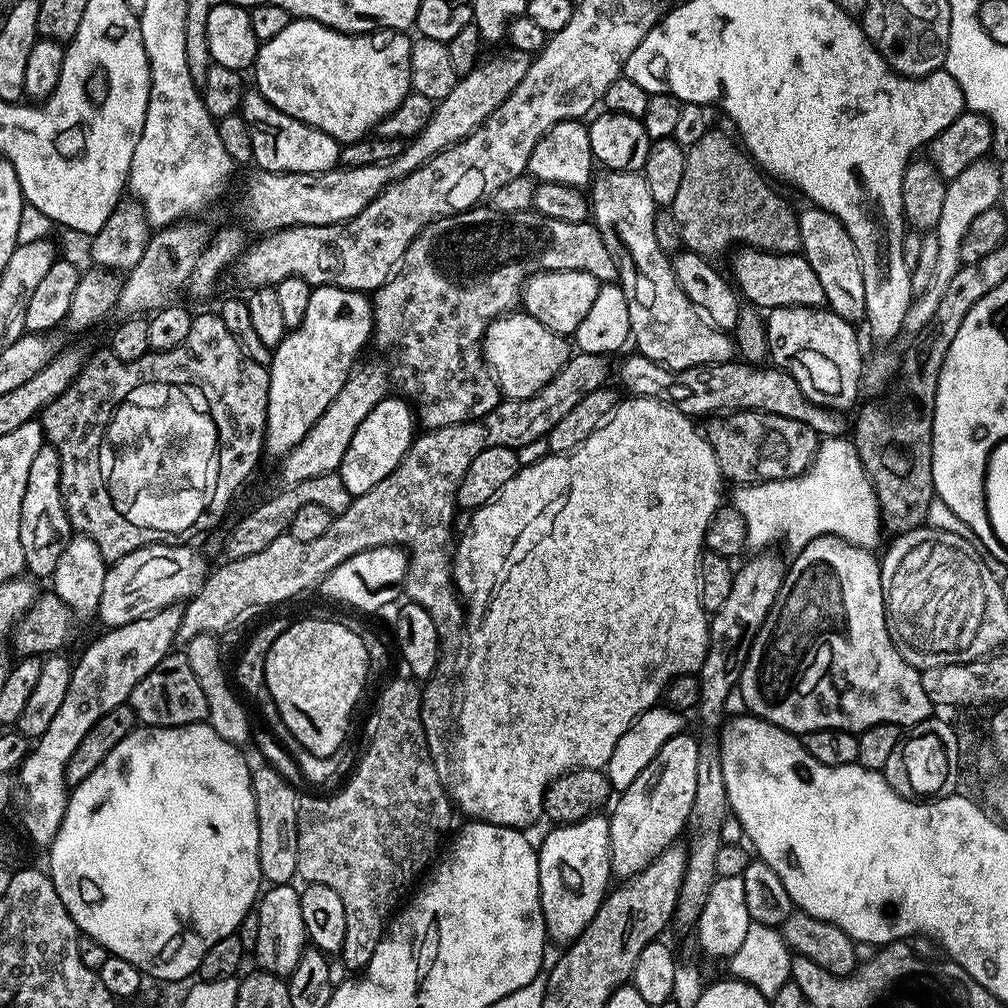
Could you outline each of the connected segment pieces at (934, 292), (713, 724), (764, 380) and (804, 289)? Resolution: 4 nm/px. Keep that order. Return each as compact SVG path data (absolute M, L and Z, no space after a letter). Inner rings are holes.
M988 158L976 160L970 166L966 166L966 170L962 170L962 174L958 174L958 178L947 181L942 214L939 215L938 224L934 229L934 234L938 238L938 266L934 268L932 285L924 292L919 293L913 299L912 305L908 307L904 326L909 333L916 334L932 322L934 310L938 307L943 291L946 290L946 286L955 272L961 268L962 237L966 234L970 222L974 222L974 218L978 218L978 214L982 214L982 210L997 207L1002 181L1000 181L999 170L990 161L991 159Z
M764 550L753 560L735 569L726 602L717 612L711 613L708 625L708 649L698 673L700 682L700 701L696 703L695 715L700 715L700 724L704 728L719 729L726 720L726 698L730 690L738 687L740 675L746 666L746 658L754 646L762 622L770 614L778 598L778 590L784 581L785 561L780 561L772 550Z
M631 354L620 364L620 384L629 397L645 396L651 400L661 400L663 404L674 406L682 414L699 418L711 412L765 412L802 422L816 431L817 437L844 436L849 431L849 421L844 421L845 413L835 408L823 408L810 402L802 394L798 382L775 366L751 366L735 359L724 364L699 364L693 368L674 371L664 368L658 362L639 354Z
M741 247L733 251L731 256L731 279L739 295L749 305L760 310L771 310L774 308L818 308L825 303L822 282L818 282L818 274L810 270L810 262L804 255L790 252L762 252L759 248Z

